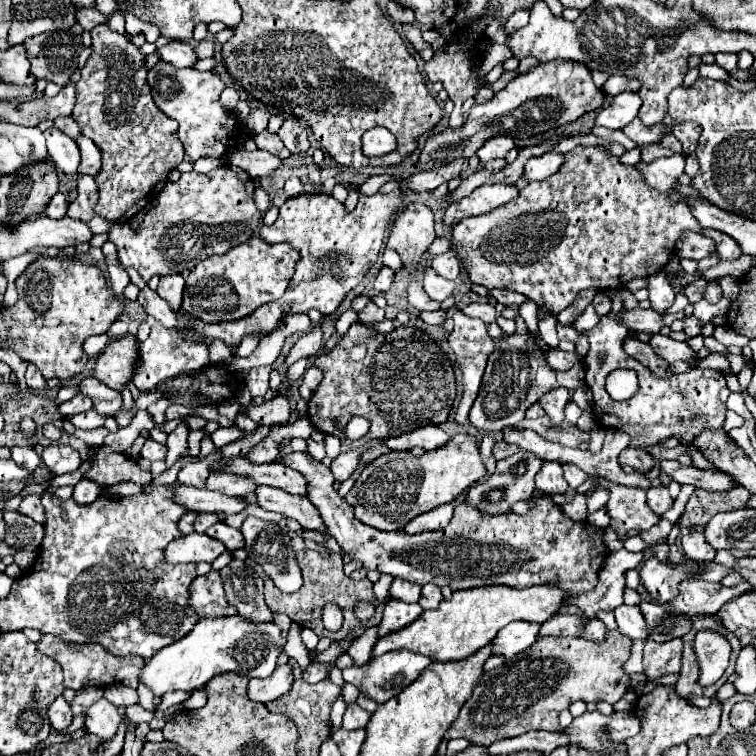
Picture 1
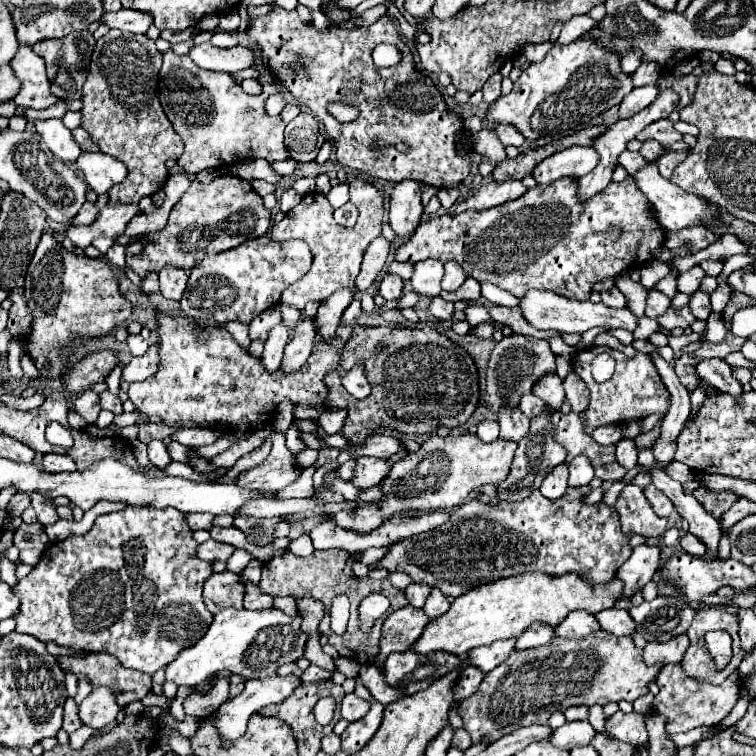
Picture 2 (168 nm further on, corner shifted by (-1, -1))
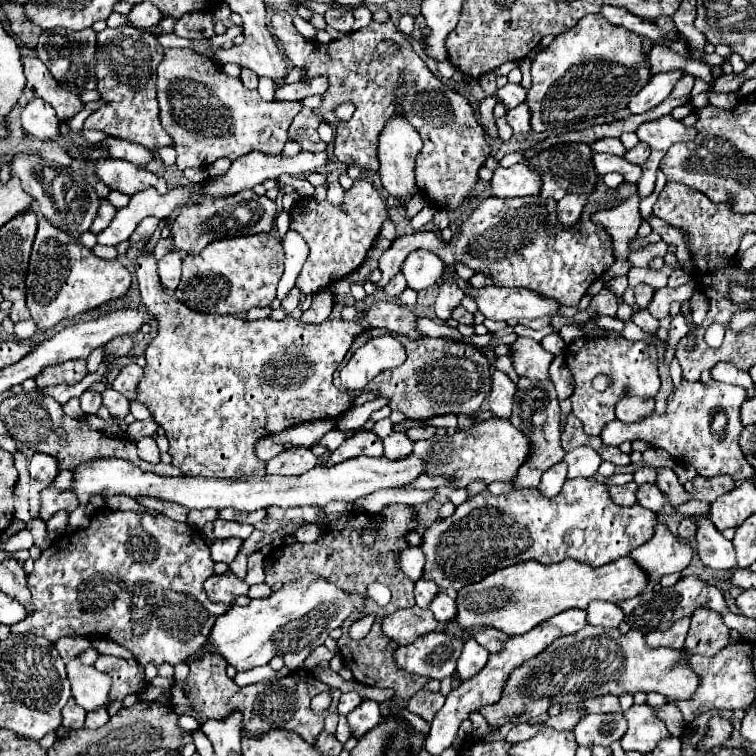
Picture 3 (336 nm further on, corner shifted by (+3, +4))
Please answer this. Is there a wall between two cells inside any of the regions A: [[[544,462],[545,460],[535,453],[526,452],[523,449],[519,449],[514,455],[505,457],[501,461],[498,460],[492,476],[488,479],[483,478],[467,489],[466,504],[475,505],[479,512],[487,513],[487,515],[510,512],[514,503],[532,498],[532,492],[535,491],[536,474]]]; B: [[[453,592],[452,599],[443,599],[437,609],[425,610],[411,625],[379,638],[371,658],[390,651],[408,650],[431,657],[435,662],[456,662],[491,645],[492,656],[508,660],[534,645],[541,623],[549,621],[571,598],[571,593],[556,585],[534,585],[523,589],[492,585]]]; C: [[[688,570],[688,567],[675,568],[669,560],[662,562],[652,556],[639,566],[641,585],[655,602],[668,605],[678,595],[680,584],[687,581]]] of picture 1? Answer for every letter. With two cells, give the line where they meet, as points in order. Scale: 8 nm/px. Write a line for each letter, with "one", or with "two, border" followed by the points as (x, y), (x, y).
A: one
B: two, border (540, 624), (526, 620), (512, 620), (497, 633), (491, 644)
C: one

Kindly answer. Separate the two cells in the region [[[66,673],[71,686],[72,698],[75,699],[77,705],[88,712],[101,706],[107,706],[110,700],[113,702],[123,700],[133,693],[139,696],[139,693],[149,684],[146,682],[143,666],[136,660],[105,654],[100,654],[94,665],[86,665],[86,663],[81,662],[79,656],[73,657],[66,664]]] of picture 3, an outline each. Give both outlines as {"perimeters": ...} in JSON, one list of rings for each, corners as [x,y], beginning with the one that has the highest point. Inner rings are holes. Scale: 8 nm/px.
{"perimeters":[[[[100,654],[100,657],[97,659],[97,662],[95,662],[94,667],[112,679],[110,696],[113,702],[123,700],[125,697],[132,695],[133,693],[139,696],[139,693],[141,693],[141,691],[143,691],[143,689],[145,689],[149,684],[146,682],[143,666],[133,659],[127,660],[125,658]]],[[[79,656],[73,657],[66,664],[67,679],[71,686],[72,698],[85,711],[94,711],[107,706],[111,700],[112,679],[98,671],[94,665],[81,662]]]]}

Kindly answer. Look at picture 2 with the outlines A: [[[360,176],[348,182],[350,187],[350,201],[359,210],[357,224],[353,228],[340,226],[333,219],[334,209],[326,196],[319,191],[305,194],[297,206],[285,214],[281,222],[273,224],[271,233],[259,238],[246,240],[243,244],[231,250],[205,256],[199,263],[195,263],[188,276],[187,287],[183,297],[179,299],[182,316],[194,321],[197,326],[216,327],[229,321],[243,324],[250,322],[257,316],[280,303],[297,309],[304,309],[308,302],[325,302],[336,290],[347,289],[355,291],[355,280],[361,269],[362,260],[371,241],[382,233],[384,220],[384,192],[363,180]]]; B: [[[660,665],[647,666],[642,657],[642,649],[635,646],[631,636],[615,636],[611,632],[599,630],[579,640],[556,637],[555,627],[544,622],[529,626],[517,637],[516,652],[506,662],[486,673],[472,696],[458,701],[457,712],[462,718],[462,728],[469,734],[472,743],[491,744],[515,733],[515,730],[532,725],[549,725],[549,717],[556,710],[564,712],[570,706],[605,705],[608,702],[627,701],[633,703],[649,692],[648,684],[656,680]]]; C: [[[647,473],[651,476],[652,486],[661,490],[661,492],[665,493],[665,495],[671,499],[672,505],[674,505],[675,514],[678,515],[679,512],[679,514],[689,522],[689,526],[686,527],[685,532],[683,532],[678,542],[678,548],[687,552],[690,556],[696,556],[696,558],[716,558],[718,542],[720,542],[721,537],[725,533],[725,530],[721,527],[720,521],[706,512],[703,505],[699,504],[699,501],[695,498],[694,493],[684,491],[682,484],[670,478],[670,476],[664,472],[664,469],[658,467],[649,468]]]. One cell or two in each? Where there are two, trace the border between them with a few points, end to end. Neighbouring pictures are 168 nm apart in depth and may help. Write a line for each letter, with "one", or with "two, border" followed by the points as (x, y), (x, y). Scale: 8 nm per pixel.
A: two, border (269, 236), (276, 241), (301, 239), (311, 254), (310, 268), (281, 293), (280, 302)
B: two, border (556, 637), (542, 645), (516, 649)
C: two, border (686, 530), (693, 533), (703, 543), (706, 548), (704, 557)

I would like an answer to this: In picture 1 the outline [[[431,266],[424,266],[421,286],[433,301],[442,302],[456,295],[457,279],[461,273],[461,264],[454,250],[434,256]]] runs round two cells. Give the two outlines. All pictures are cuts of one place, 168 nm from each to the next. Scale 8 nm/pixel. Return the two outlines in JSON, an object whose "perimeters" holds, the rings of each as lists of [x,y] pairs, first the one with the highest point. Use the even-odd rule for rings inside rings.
{"perimeters":[[[[451,250],[433,258],[431,261],[432,269],[436,273],[439,273],[441,277],[457,283],[457,279],[461,273],[461,264],[456,256],[456,252]]],[[[424,266],[423,279],[421,286],[427,296],[433,301],[442,302],[451,297],[451,295],[456,295],[457,291],[454,291],[454,287],[457,288],[457,283],[454,281],[449,281],[441,277],[439,273],[436,273],[434,269],[430,266]]]]}

